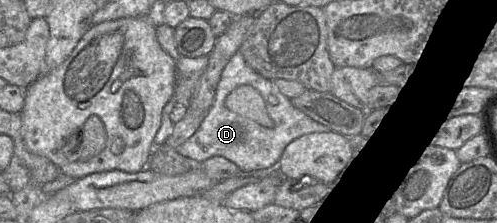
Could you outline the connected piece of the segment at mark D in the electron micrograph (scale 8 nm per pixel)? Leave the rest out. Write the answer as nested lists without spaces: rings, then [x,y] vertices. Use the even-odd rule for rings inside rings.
[[[237,51],[230,58],[221,73],[220,80],[215,91],[214,102],[201,122],[199,128],[189,139],[175,149],[178,153],[191,160],[193,164],[200,164],[212,156],[222,156],[235,163],[240,170],[254,171],[265,168],[276,168],[285,147],[296,138],[299,138],[305,134],[327,132],[329,130],[330,129],[325,125],[318,123],[301,110],[294,107],[291,103],[291,99],[280,93],[278,88],[273,84],[272,80],[263,77],[258,72],[253,70],[246,63],[243,55]],[[241,85],[251,85],[261,94],[265,103],[267,114],[273,121],[272,127],[265,127],[255,120],[233,112],[227,108],[225,105],[227,96],[235,88]]]

